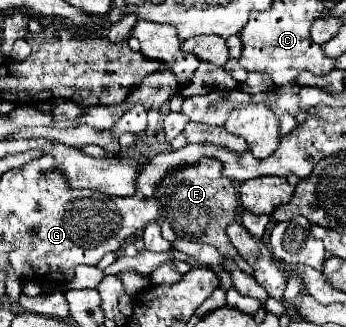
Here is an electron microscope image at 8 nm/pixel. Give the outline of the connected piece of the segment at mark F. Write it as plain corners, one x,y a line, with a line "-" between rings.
203,158
197,166
185,166
167,174
157,188
159,218
167,220
175,230
177,238
187,238
191,242
207,242
215,246
223,256
237,262
245,274
253,274
253,268
237,254
229,236
225,234
231,218
237,216
237,188
235,182
221,174
221,162
213,158

